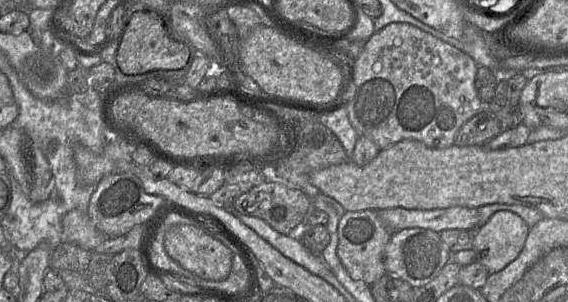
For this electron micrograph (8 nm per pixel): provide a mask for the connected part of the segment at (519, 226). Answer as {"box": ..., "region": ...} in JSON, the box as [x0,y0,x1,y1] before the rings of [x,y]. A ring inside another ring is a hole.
{"box":[472,211,530,273],"region":[[[498,211],[475,232],[472,249],[477,254],[477,261],[489,272],[495,273],[504,269],[514,261],[524,248],[530,227],[516,213],[511,211]]]}

